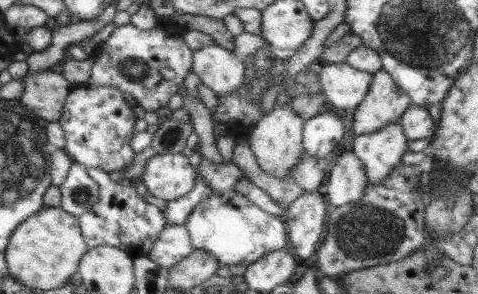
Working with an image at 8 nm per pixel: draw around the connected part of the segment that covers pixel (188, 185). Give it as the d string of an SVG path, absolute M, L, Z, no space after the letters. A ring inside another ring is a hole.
M161 153L148 159L140 180L148 193L159 199L173 201L193 191L198 169L183 153Z

